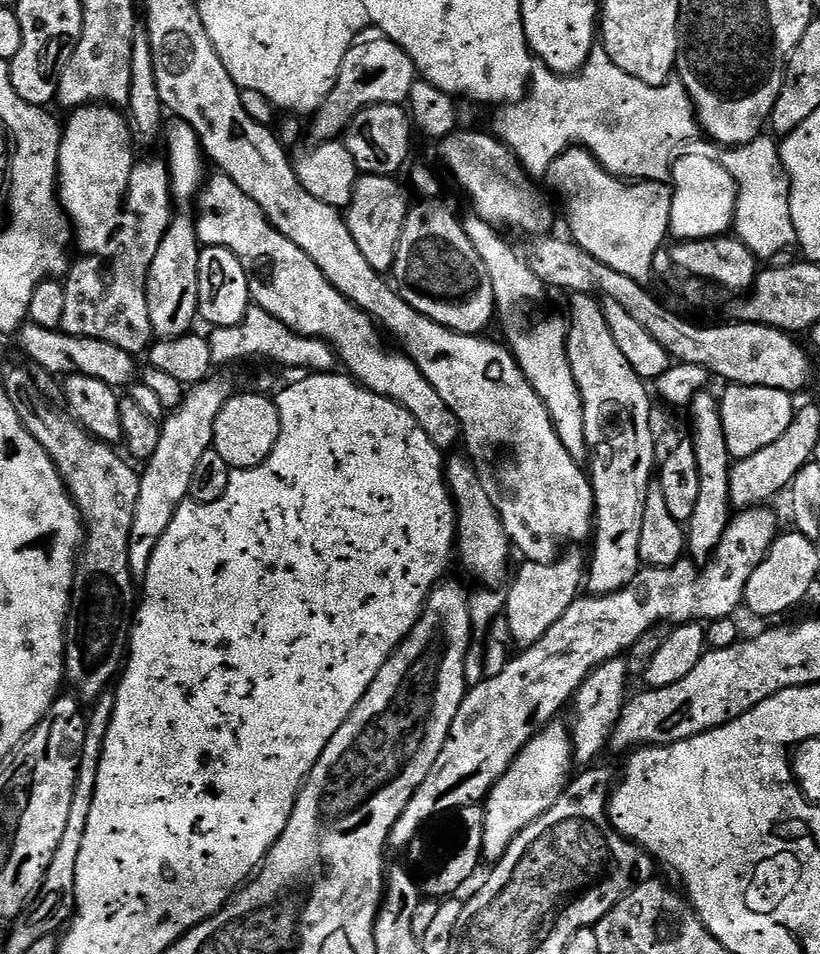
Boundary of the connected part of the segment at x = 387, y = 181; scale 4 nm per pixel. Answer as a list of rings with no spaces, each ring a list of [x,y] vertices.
[[[361,175],[356,181],[352,200],[346,209],[346,219],[350,234],[354,234],[354,243],[362,250],[366,262],[375,272],[388,274],[402,238],[402,226],[408,217],[410,200],[404,197],[404,188],[399,179],[391,176]]]

